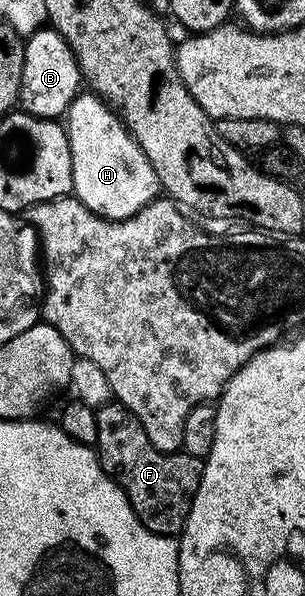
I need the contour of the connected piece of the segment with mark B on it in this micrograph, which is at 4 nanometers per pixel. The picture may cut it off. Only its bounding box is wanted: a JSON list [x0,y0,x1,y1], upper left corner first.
[19,26,82,120]

